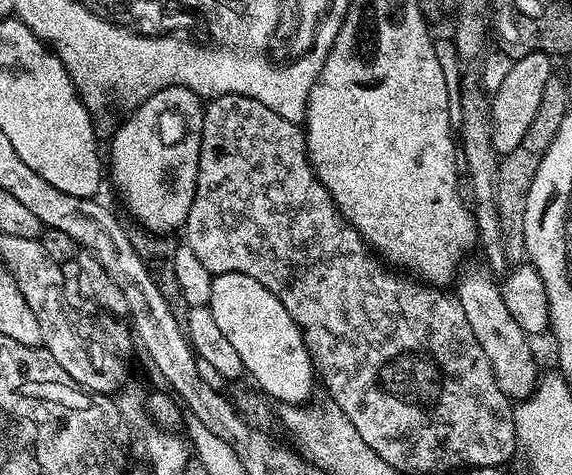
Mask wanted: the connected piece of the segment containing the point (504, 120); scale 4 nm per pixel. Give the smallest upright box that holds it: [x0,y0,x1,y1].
[490,53,556,155]

